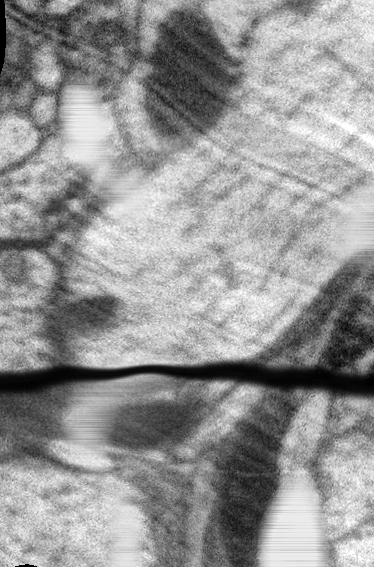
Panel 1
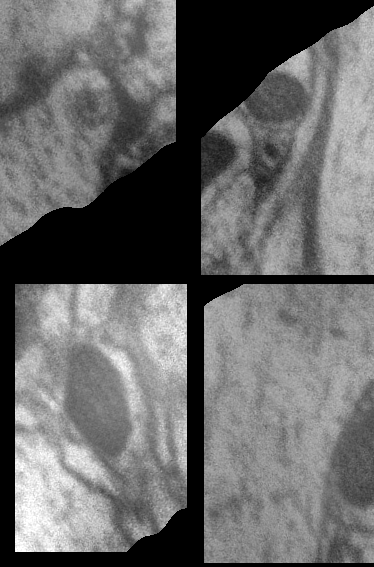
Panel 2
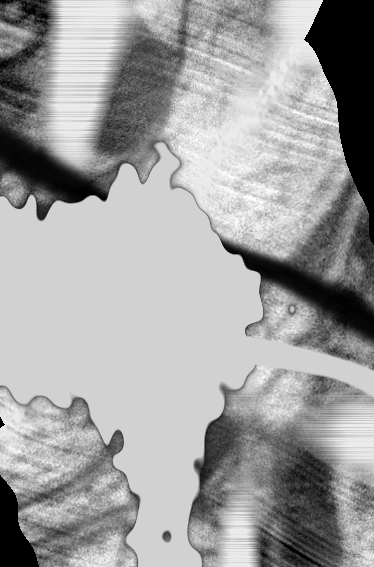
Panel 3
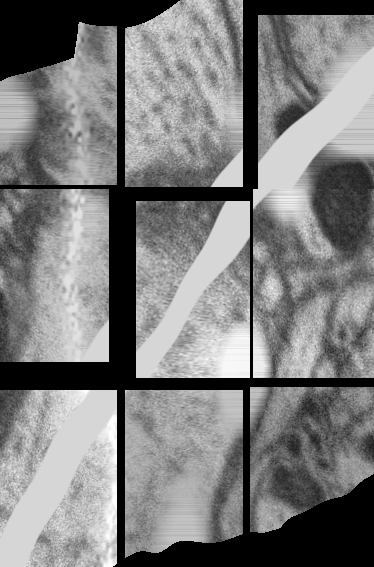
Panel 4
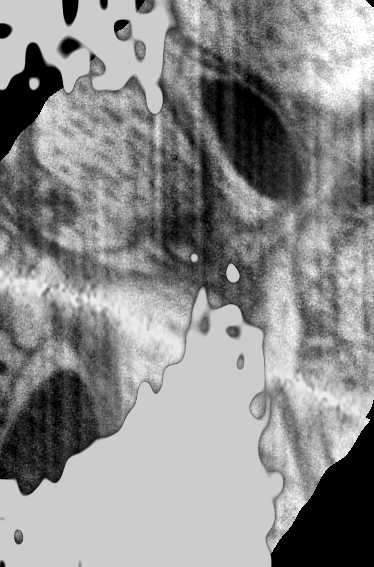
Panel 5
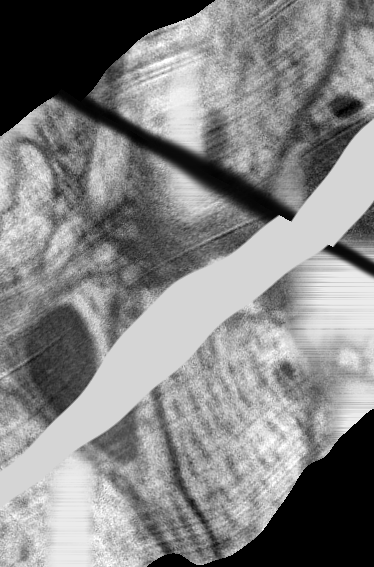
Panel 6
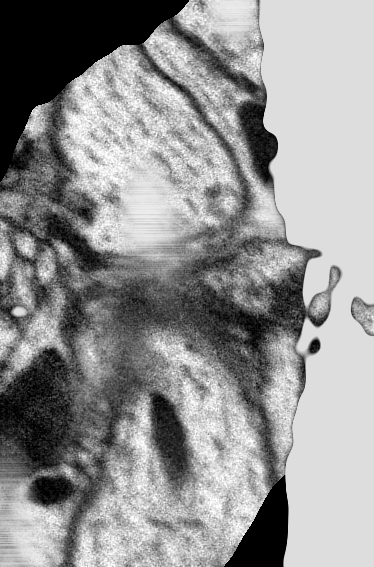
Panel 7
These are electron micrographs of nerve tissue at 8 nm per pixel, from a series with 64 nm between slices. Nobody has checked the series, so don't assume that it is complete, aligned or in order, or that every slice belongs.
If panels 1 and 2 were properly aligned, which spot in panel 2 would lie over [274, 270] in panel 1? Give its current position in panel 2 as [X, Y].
[366, 194]

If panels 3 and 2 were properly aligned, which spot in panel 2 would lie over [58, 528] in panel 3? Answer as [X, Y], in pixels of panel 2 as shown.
[151, 515]

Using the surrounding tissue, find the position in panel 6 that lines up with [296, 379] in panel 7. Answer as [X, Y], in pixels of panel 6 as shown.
[98, 145]

